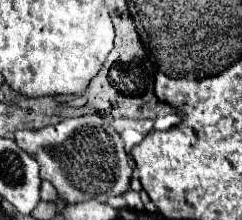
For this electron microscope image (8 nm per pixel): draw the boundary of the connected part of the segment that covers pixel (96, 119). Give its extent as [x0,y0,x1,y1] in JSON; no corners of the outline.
[16,115,132,203]

